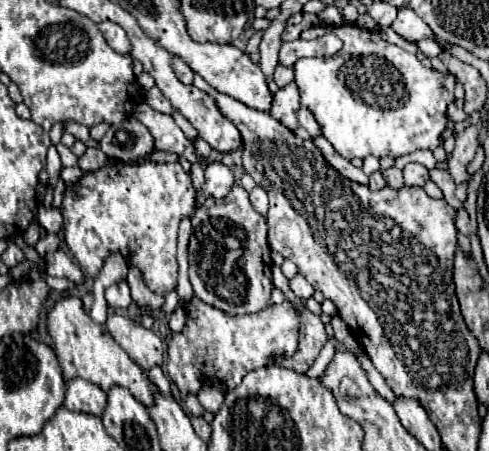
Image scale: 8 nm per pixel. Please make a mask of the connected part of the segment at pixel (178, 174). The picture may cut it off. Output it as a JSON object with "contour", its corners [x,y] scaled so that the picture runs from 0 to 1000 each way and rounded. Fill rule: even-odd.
{"contour":[[[225,359],[200,381],[172,386],[164,439],[135,426],[123,470],[131,479],[135,541],[176,612],[196,616],[217,568],[245,559],[262,585],[286,594],[299,634],[339,656],[360,639],[360,523],[364,492],[397,475],[397,421],[389,386],[364,364],[254,364]]]}

